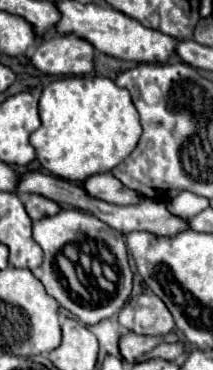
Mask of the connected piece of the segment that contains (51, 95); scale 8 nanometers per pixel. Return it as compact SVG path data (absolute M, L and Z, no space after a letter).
M73 76L51 82L39 98L39 116L41 128L29 138L37 160L53 176L79 184L89 176L111 172L133 152L141 136L139 114L129 92L101 76Z

